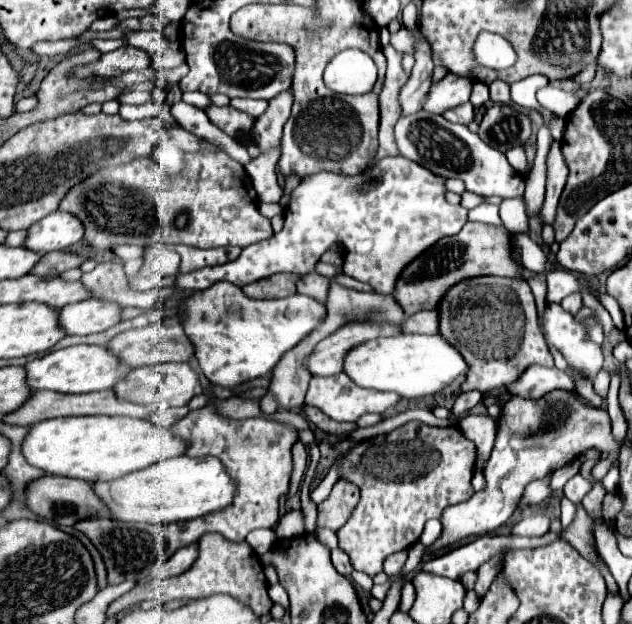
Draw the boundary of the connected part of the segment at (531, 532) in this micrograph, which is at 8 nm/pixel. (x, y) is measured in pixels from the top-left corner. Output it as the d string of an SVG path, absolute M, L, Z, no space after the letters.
M529 516L517 522L511 530L515 536L543 536L549 530L549 518L547 516Z

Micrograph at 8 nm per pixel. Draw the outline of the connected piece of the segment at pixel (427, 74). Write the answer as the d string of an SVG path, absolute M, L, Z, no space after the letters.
M415 40L417 50L415 50L415 66L409 82L401 90L401 106L403 114L413 114L423 108L429 86L431 86L431 70L433 70L433 60L431 60L431 46L427 40Z

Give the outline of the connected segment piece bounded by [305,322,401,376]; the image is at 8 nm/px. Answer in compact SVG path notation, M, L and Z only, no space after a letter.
M345 324L313 348L313 352L305 358L305 368L311 376L335 376L343 370L345 352L349 348L377 336L395 336L399 332L401 328L395 328L391 324Z

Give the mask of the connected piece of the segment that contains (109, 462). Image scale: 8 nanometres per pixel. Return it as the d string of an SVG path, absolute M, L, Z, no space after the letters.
M87 416L87 418L57 418L37 422L29 428L21 452L25 460L53 476L81 478L87 482L115 480L127 472L147 468L159 460L181 456L187 444L147 420L129 416Z

